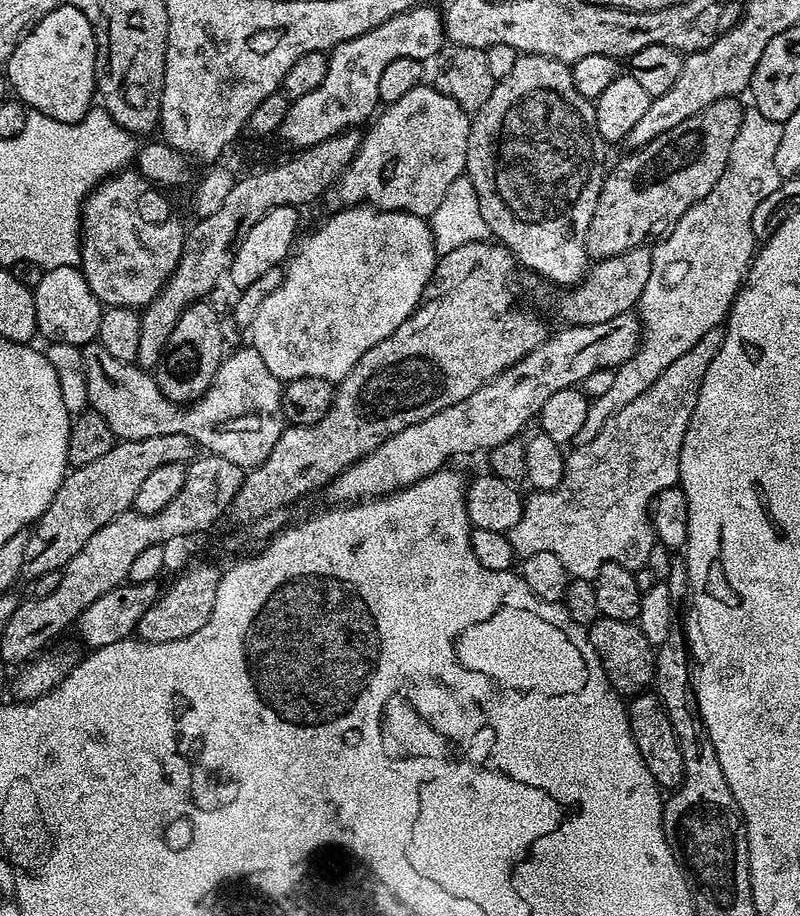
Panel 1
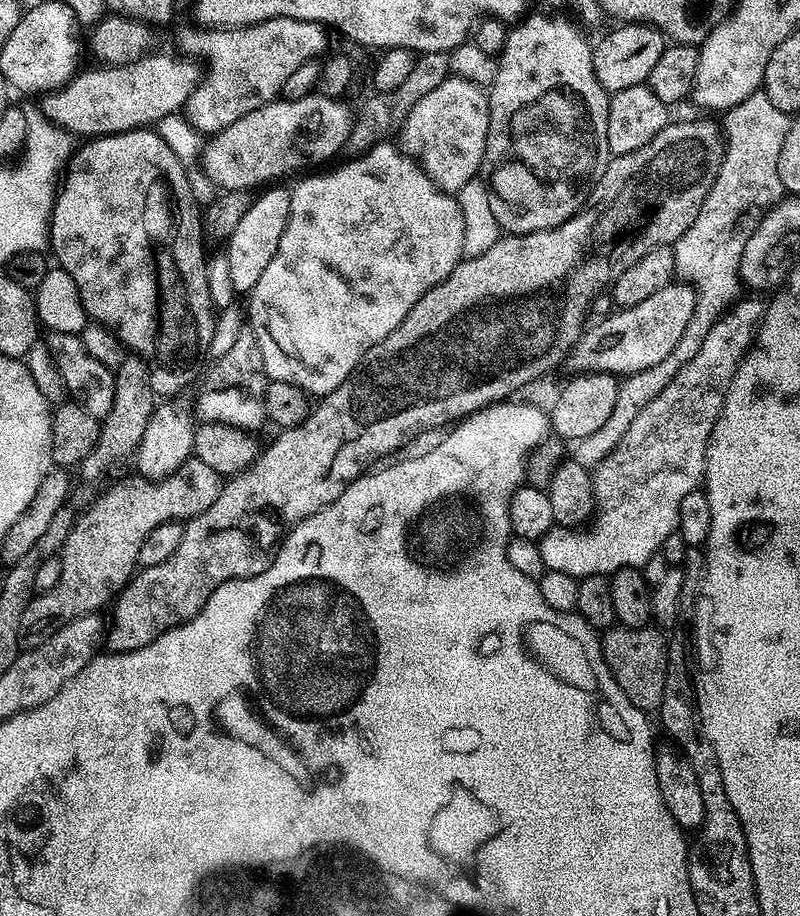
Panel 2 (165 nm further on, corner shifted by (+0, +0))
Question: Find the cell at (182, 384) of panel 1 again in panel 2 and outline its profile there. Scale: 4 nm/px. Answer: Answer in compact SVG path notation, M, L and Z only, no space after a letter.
M136 128L133 132L117 132L115 136L98 136L73 151L58 184L56 200L52 204L52 218L48 221L48 239L50 252L55 263L78 286L78 294L82 298L82 306L95 323L109 328L117 336L129 353L135 354L145 361L149 370L150 386L160 398L172 398L180 392L196 376L200 363L205 363L206 353L210 346L210 334L216 321L212 301L208 298L208 260L204 256L204 232L200 229L200 212L196 209L196 196L192 193L192 184L184 173L185 161L179 160L166 146L159 131L148 128Z

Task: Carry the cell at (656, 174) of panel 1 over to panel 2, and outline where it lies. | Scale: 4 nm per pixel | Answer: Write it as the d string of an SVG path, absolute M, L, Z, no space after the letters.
M680 120L677 124L676 121L669 122L662 131L654 134L654 138L646 146L642 146L630 154L612 156L604 168L604 172L592 185L581 208L566 222L558 225L557 228L547 228L537 232L504 234L501 235L499 240L494 242L494 246L490 246L490 250L486 250L486 254L478 254L477 256L461 259L456 269L441 284L426 290L426 294L422 294L422 298L418 298L416 305L408 311L406 318L402 318L402 322L397 328L390 330L390 334L386 334L386 338L382 338L382 342L374 345L360 359L358 366L349 374L346 382L342 382L342 386L334 389L329 396L323 397L317 403L320 405L317 408L315 405L309 411L307 418L298 426L283 429L279 433L280 437L269 448L265 447L248 469L231 477L221 487L214 506L209 506L208 509L202 510L202 514L193 516L191 520L184 524L182 543L178 545L178 550L174 550L174 554L170 554L170 558L166 558L166 562L158 562L158 566L140 568L133 575L132 579L128 581L128 585L117 594L114 603L111 605L112 624L110 620L110 627L106 632L107 651L115 654L117 652L138 650L142 646L154 642L154 638L158 638L163 632L169 632L170 629L177 628L179 624L184 624L187 620L195 618L202 610L202 606L206 606L212 591L218 586L222 586L231 580L245 580L265 572L272 564L273 555L286 535L285 529L272 528L272 520L277 520L280 524L288 524L287 526L295 526L302 523L306 517L312 516L318 510L325 508L330 502L337 500L348 489L352 481L365 475L366 470L371 469L373 465L380 462L375 462L375 460L380 460L383 456L388 456L391 452L398 451L403 444L410 443L415 436L420 436L423 432L430 431L431 428L440 428L443 424L448 424L447 426L455 425L463 420L464 417L470 416L474 412L479 412L481 408L486 408L493 402L507 401L511 397L508 395L515 388L524 388L531 380L538 379L543 372L548 372L551 368L558 367L563 360L565 363L585 331L586 323L584 324L584 319L587 318L588 311L592 308L592 299L603 288L604 291L611 289L616 279L625 270L630 270L630 266L634 266L634 262L638 262L638 258L642 258L642 254L646 254L663 244L675 245L676 240L682 238L682 234L686 234L686 230L690 230L690 222L694 222L694 218L698 218L698 210L702 210L702 201L706 198L706 194L710 194L710 190L718 178L718 170L723 157L724 142L721 129L717 125L715 128L708 120Z

